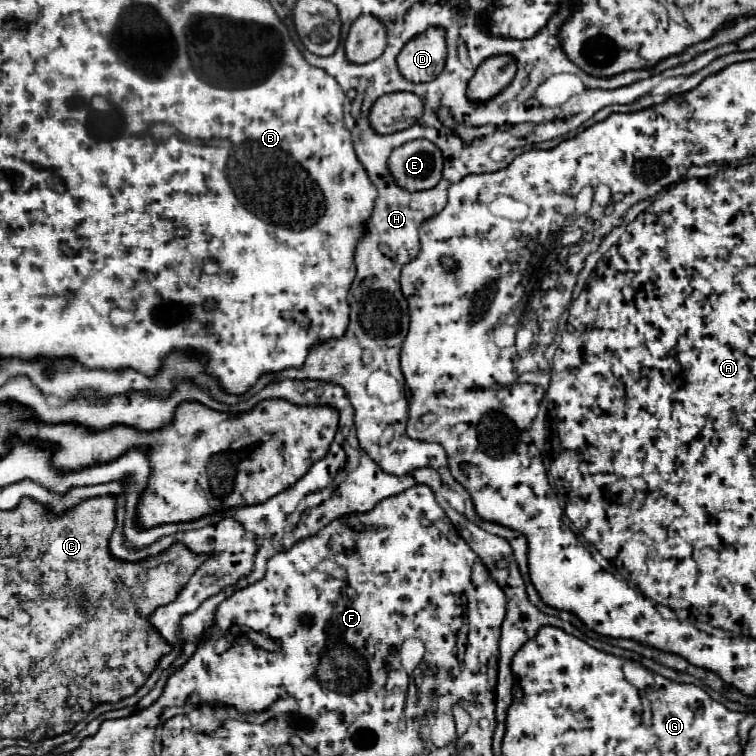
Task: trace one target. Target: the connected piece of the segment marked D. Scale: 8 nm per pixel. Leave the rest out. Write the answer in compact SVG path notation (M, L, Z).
M429 27L413 37L399 53L397 65L409 81L433 81L445 67L447 43L443 27Z

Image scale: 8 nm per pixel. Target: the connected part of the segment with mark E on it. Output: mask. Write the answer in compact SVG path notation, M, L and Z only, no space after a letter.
M427 139L407 141L393 149L389 171L395 183L407 191L433 189L441 179L443 155L439 147Z

